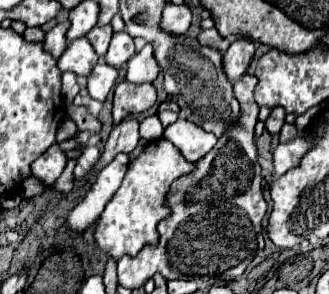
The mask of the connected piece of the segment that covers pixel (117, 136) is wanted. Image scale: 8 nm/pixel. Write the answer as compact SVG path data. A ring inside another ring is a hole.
M126 118L126 122L120 122L114 126L114 130L110 132L110 138L106 142L106 150L102 152L102 158L98 160L98 164L94 166L94 170L100 170L102 166L106 166L108 162L112 162L112 158L120 152L132 152L140 140L138 134L140 128L140 120L138 118Z

